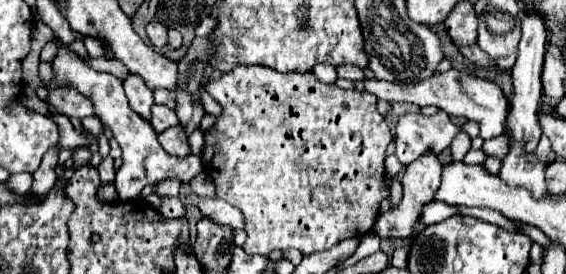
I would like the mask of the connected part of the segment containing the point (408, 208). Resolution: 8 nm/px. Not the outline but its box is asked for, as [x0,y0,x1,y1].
[374,150,442,238]

